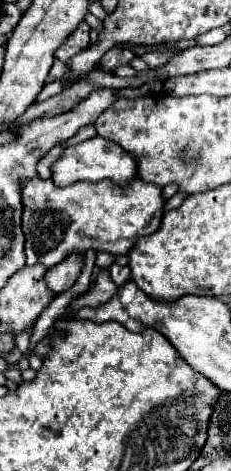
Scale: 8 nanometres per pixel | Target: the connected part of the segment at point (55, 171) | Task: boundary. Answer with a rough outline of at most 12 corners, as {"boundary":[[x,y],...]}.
{"boundary":[[102,137],[66,147],[52,181],[136,179],[136,163]]}

